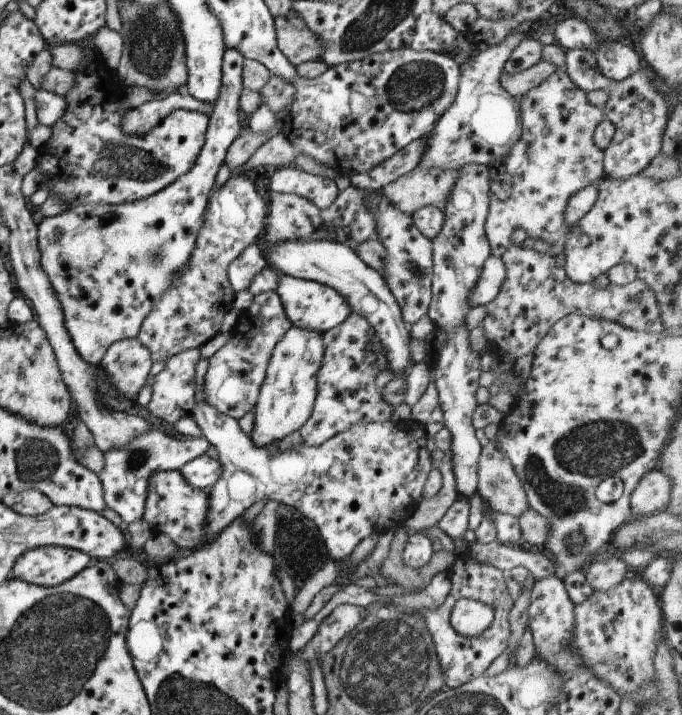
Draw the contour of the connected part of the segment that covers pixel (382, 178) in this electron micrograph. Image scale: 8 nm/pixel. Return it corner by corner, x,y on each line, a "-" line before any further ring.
424,138
410,142
369,170
352,175
350,184
364,192
381,190
386,184
417,167
424,149

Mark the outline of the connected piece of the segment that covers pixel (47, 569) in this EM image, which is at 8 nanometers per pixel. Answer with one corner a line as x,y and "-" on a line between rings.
47,545
24,552
14,562
10,577
52,587
80,573
92,558
77,549

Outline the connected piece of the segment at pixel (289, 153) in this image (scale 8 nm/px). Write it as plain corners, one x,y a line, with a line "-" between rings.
277,132
253,152
249,160
242,165
241,170
246,171
255,166
268,166
269,171
280,167
293,166
296,155
286,136

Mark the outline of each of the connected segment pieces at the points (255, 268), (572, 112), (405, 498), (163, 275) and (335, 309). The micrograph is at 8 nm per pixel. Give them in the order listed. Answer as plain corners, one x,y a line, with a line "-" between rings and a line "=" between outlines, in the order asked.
249,243
226,268
227,278
234,292
247,289
251,279
267,264
260,244
=
556,68
543,82
540,82
535,88
529,89
518,100
518,107
521,119
521,132
518,139
513,143
509,152
497,159
493,164
487,166
488,168
488,179
489,179
489,198
488,198
488,211
484,220
485,236
490,248
490,254
494,257
500,256
503,252
503,238
501,238
501,192
503,192
503,232
507,232
507,238
510,238
512,230
523,229
525,234
529,238
544,240
550,244
550,252
553,255
557,255
564,249
564,244
568,235
570,228
564,223
562,214
565,208
565,203
567,199
576,193
580,188
587,186
588,184
595,184
599,179
603,178
602,169
602,150
593,142
592,134
595,127
604,119
604,114
602,109
594,107
590,102
587,102
586,93
584,93
580,88
577,88
569,77
567,73
562,68
=
199,359
195,365
194,383
196,384
195,404
190,417
199,427
203,438
215,448
217,462
220,466
219,478
211,486
206,496
208,509
205,513
202,536
205,540
214,537
234,518
241,517
242,512
258,500
276,500
295,508
305,518
313,520
323,538
331,560
339,562
352,553
362,538
371,533
378,534
382,530
395,530
403,526
409,518
414,506
421,502
422,490
428,472
433,465
430,452
425,447
423,425
413,420
392,423
391,421
357,423
346,431
337,433
318,447
306,447
305,456
301,458
301,446
285,450
285,458
281,453
269,462
265,447
253,444
250,436
243,433
233,417
221,414
202,399
202,382
205,374
206,360
=
225,49
222,61
221,61
221,86
214,102
213,112
208,118
208,125
204,134
204,143
195,159
195,162
191,165
191,168
182,175
179,175
171,184
168,184
164,189
161,189
158,193
152,194
144,199
139,199
133,202
124,202
120,205
94,205
91,203
74,206
73,208
65,209
60,214
52,217
43,217
41,221
36,222
36,239
38,244
39,262
47,280
50,282
52,289
55,293
55,298
59,301
60,309
62,312
62,323
65,327
66,333
74,346
74,351
81,357
86,363
97,366
100,362
103,353
111,346
115,341
121,339
133,339
138,334
141,321
145,318
148,310
151,308
152,302
168,289
169,279
173,273
181,270
185,266
185,263
189,260
191,249
194,245
200,222
202,221
205,207
207,206
207,199
214,186
214,178
216,172
219,170
220,164
224,162
224,156
229,148
231,142
237,140
239,132
241,132
241,124
239,124
239,109
238,98
242,89
241,82
241,69
244,58
233,49
=
281,275
274,291
279,296
283,312
293,327
321,334
323,331
341,324
351,313
350,306
341,296
337,295
332,288
319,285
315,281

